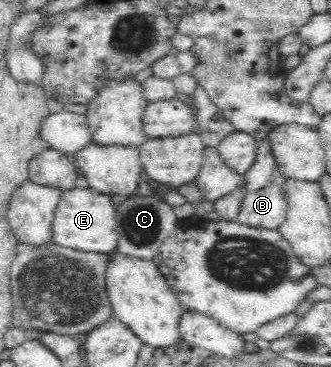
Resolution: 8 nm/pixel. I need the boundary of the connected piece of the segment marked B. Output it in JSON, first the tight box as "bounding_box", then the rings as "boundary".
{"bounding_box":[236,139,287,229],"boundary":[[[265,139],[263,142],[257,143],[254,164],[242,175],[241,189],[243,190],[243,195],[236,221],[251,227],[277,229],[282,224],[287,211],[287,202],[282,192],[286,178],[280,174],[273,156],[270,154],[270,149],[265,143]]]}

